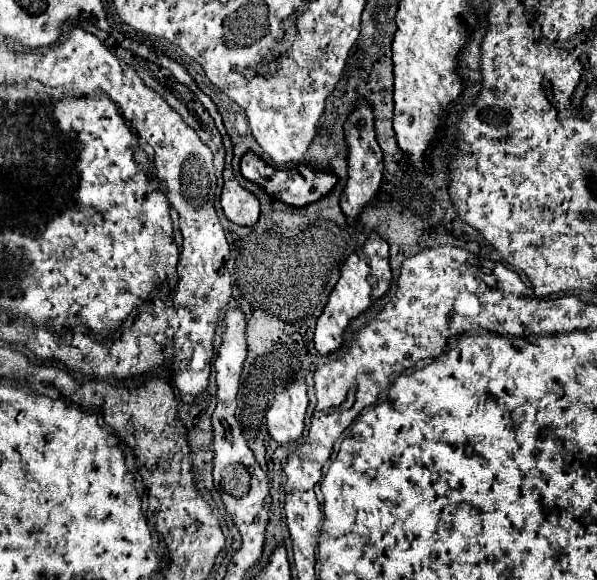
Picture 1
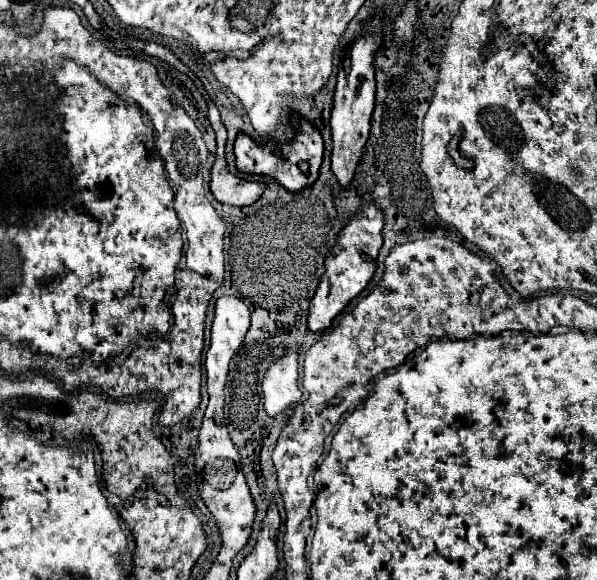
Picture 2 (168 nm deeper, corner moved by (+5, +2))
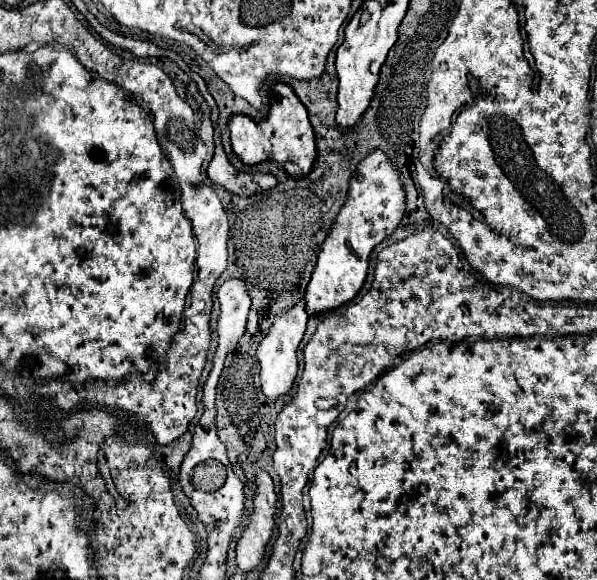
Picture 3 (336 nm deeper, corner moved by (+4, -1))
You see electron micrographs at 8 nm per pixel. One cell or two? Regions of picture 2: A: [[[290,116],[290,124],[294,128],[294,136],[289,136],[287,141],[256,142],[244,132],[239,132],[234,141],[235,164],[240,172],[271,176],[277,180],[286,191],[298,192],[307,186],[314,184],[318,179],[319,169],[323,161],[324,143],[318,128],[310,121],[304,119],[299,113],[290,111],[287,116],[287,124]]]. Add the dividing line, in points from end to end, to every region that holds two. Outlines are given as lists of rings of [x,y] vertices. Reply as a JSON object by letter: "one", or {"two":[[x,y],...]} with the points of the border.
{"A":"one"}

